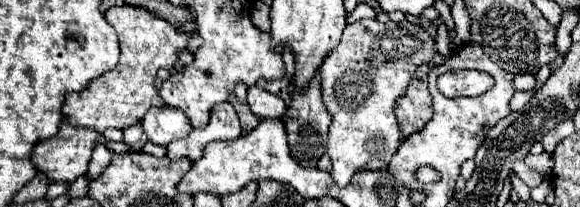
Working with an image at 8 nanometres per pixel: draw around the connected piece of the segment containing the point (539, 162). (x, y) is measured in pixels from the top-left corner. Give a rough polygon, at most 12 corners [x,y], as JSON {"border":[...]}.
{"border":[[550,154],[528,156],[526,164],[538,168],[542,174],[552,172],[552,156]]}

